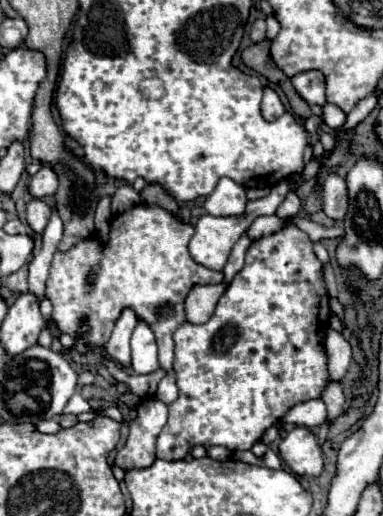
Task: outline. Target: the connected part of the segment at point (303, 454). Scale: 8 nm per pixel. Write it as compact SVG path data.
M296 426L294 430L290 430L288 436L282 438L278 452L294 474L304 478L314 478L322 474L324 454L318 446L316 436L308 428Z

